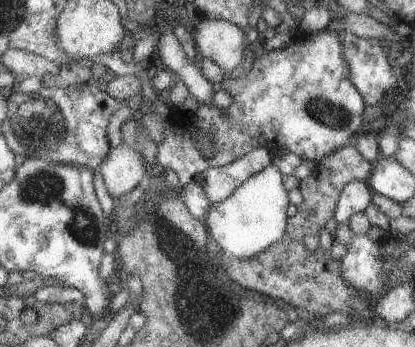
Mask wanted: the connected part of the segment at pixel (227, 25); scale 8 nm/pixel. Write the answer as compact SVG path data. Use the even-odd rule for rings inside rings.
M204 19L194 36L198 56L213 60L227 74L238 70L246 58L246 30L222 19Z

